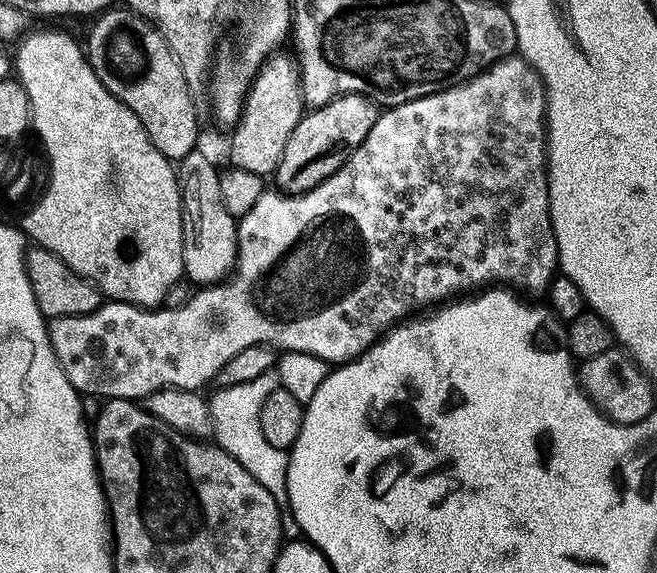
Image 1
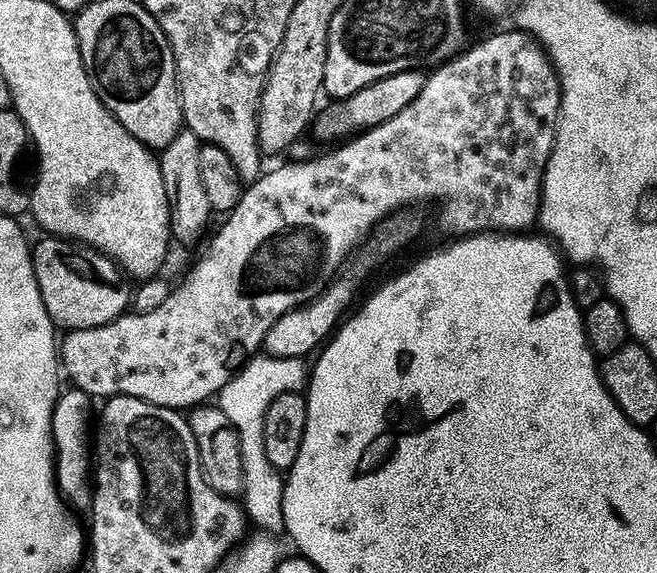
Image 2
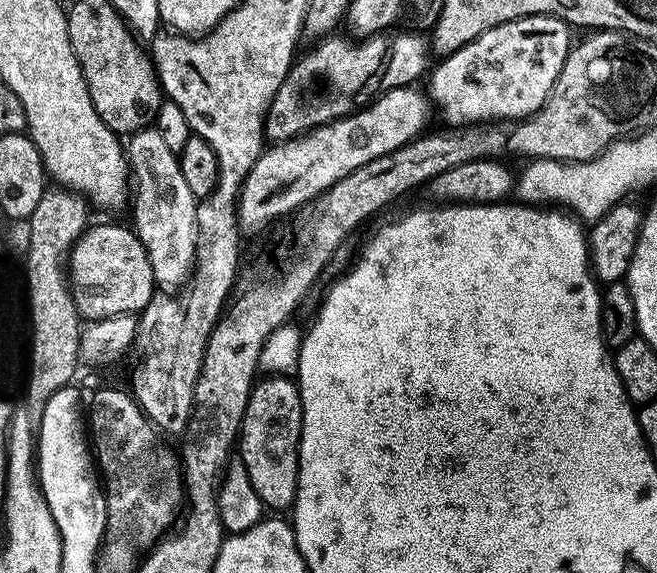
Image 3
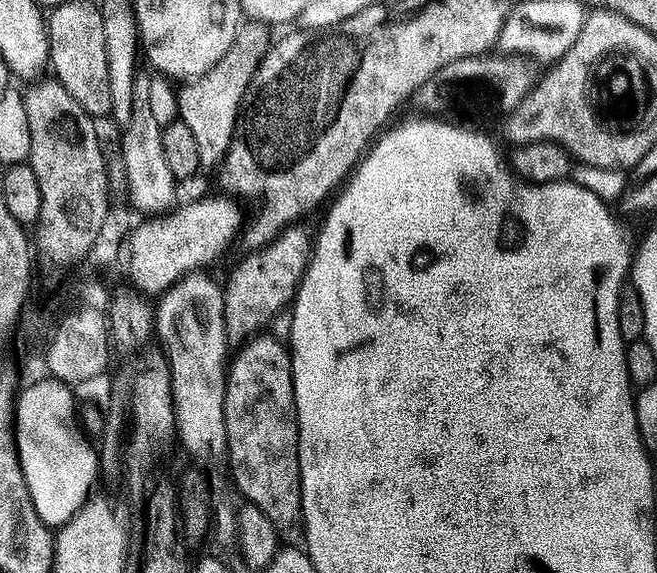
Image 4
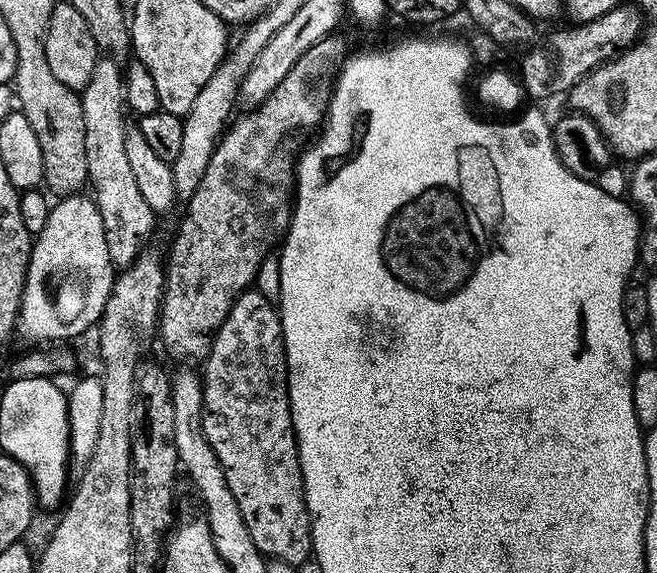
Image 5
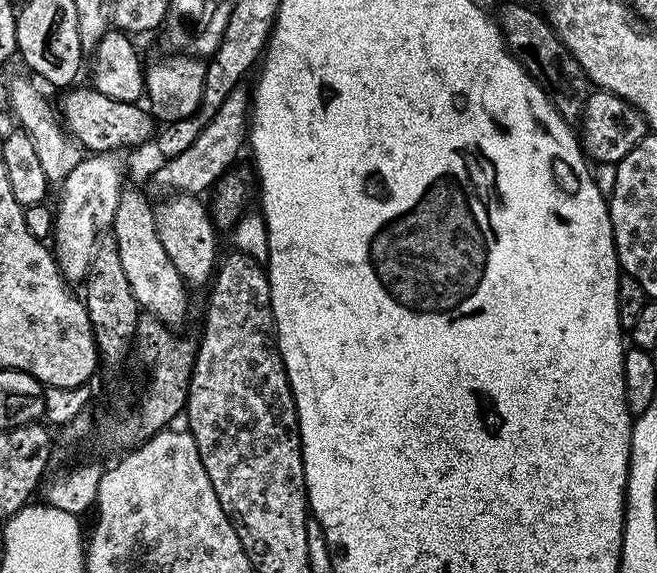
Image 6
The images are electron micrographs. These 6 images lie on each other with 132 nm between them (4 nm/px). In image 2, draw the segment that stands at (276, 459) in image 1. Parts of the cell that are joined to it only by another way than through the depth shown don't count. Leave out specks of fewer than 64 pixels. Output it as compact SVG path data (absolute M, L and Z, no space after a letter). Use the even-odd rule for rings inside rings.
M256 354L245 363L233 375L230 382L226 382L224 389L218 393L218 407L226 418L230 418L232 428L238 434L240 443L240 453L242 454L242 474L244 475L244 490L242 493L242 507L247 519L256 523L257 529L269 534L280 534L284 532L284 515L282 514L282 494L284 493L285 477L266 458L266 446L264 445L264 419L268 413L268 408L282 394L287 392L300 392L306 384L306 370L304 372L305 361L301 358L278 358L267 354Z

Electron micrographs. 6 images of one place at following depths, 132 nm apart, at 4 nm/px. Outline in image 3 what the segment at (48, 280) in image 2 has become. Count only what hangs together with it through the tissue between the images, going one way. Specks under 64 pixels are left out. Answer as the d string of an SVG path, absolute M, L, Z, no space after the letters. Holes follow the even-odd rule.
M96 224L88 227L67 254L66 271L73 300L85 321L138 314L157 287L147 251L131 227Z

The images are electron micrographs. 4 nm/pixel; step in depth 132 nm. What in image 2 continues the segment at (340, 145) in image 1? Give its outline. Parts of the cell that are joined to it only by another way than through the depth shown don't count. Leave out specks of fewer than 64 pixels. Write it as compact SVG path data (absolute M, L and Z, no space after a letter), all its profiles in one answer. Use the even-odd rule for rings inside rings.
M411 68L398 74L390 74L390 78L382 78L378 82L350 94L345 100L332 100L329 108L321 107L319 109L310 128L311 135L316 135L320 140L340 142L353 134L359 134L394 118L394 114L406 110L406 106L410 106L410 102L414 102L414 98L418 98L426 79L425 73L422 73L423 71Z

